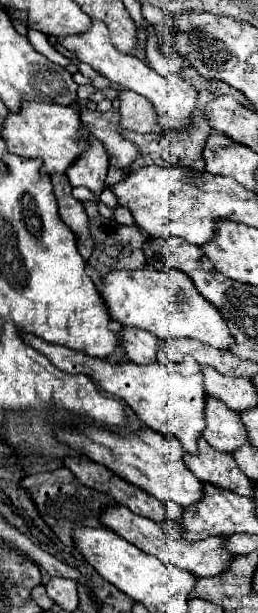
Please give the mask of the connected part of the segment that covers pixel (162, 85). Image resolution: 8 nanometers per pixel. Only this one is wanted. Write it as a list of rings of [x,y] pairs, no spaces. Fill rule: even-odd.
[[[93,21],[91,27],[85,33],[79,35],[65,35],[65,37],[57,37],[57,41],[73,51],[77,55],[77,61],[81,63],[89,63],[95,71],[99,71],[103,77],[107,77],[113,83],[119,83],[139,95],[143,95],[145,99],[149,99],[159,115],[159,123],[167,129],[167,131],[181,131],[185,125],[189,125],[191,115],[197,111],[197,89],[181,79],[179,75],[169,75],[163,77],[157,71],[153,71],[151,67],[147,67],[147,63],[143,63],[141,59],[121,53],[117,51],[111,41],[109,41],[109,31],[101,21]]]

